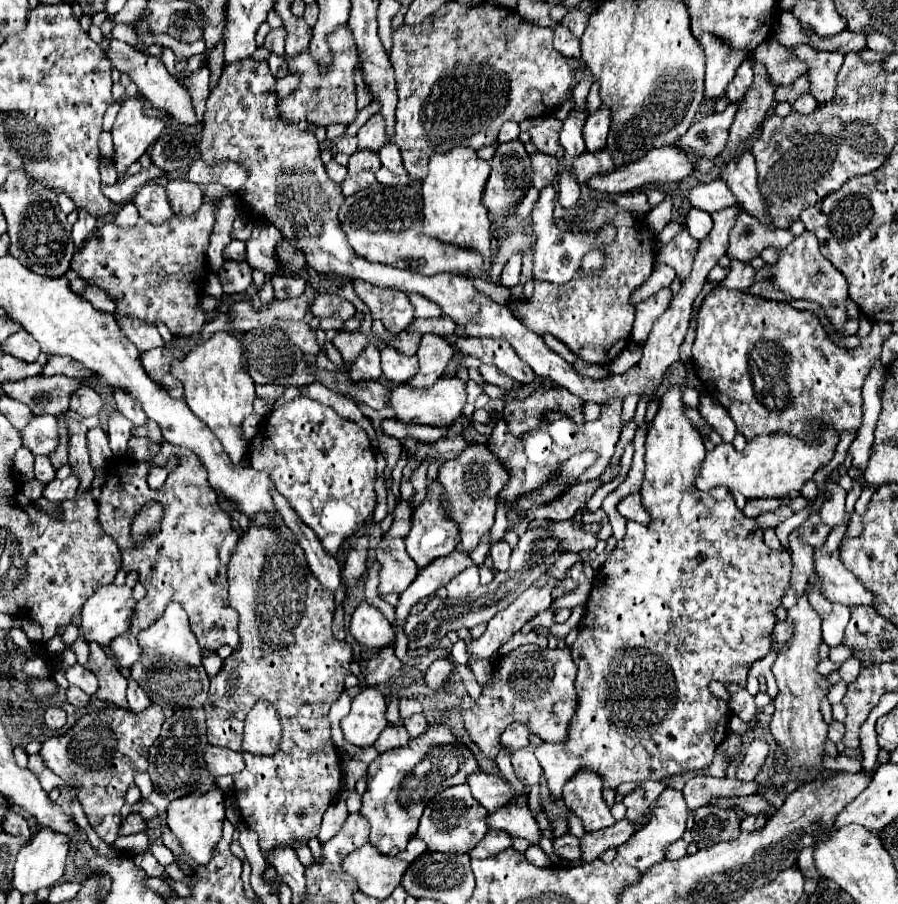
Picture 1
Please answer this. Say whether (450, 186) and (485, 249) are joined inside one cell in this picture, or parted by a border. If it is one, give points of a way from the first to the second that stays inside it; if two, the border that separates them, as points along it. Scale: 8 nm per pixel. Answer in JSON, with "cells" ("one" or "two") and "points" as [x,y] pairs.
{"cells":"one","points":[[458,218],[482,244]]}

